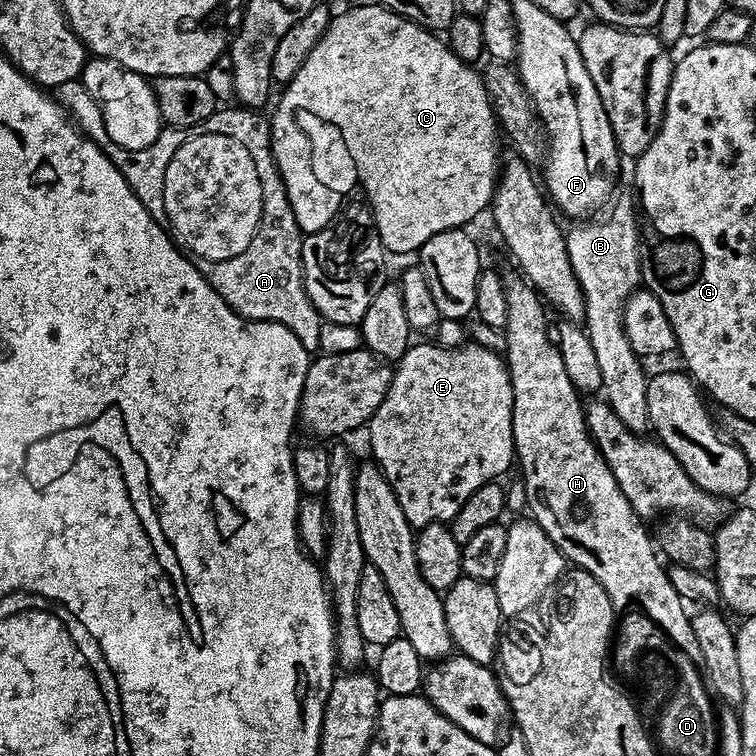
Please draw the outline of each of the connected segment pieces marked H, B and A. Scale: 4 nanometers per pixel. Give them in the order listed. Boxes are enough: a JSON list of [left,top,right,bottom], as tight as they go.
[[502,275,702,666],[566,200,650,433],[195,106,322,354]]

